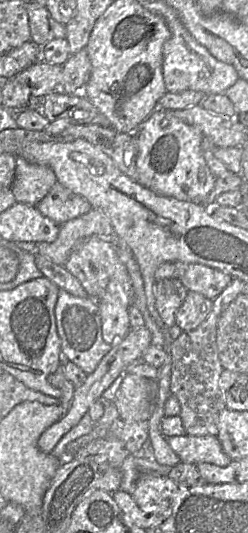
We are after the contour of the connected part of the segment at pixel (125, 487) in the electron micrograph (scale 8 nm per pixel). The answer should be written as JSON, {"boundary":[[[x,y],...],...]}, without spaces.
{"boundary":[[[148,450],[130,454],[119,468],[123,475],[119,489],[133,494],[137,479],[142,473],[168,476],[172,467],[159,464],[154,459],[153,451]]]}

